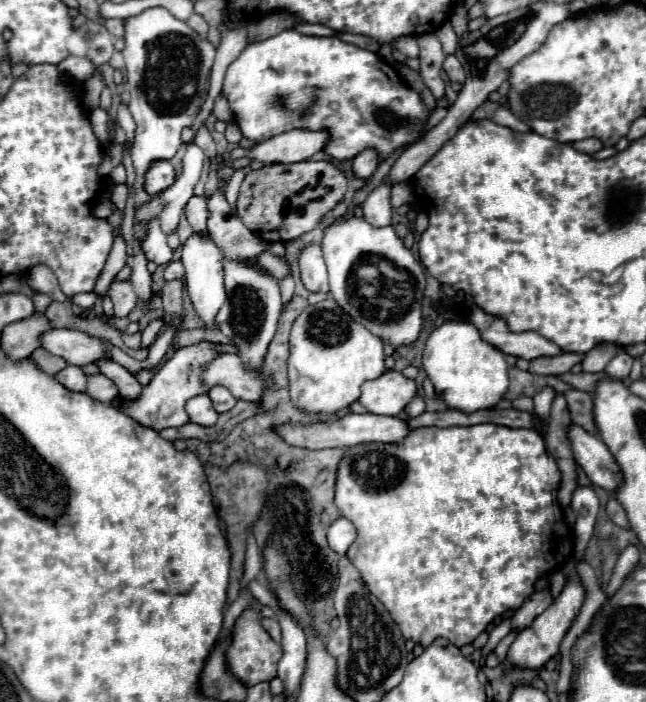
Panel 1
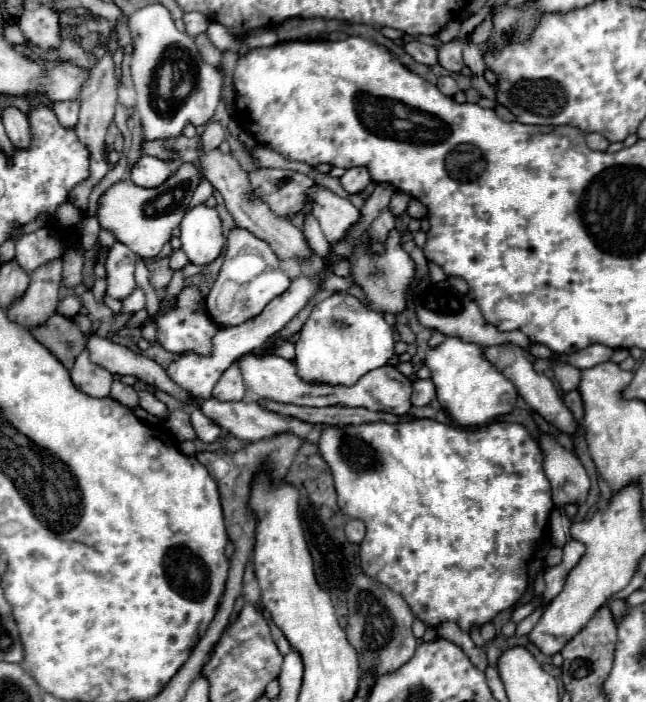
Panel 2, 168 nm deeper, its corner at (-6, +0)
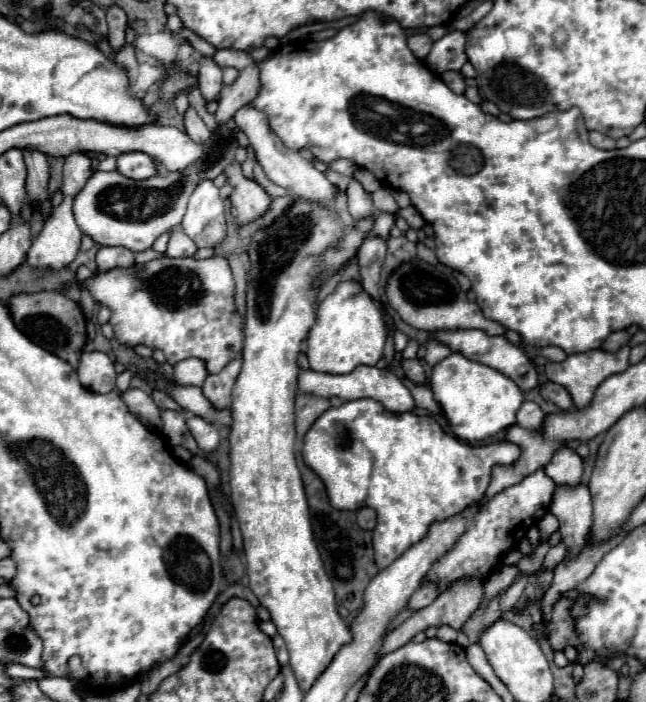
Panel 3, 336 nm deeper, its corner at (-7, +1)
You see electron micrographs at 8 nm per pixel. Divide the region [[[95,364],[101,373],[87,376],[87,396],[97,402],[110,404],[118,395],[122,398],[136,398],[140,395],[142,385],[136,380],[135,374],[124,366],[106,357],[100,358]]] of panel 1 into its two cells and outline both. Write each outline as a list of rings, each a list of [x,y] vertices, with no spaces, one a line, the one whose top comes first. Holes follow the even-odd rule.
[[[106,357],[100,358],[95,364],[104,376],[114,382],[116,388],[118,388],[119,396],[122,396],[122,398],[136,398],[140,395],[142,385],[136,380],[135,374],[126,370],[124,366]]]
[[[102,373],[87,376],[85,394],[97,402],[103,402],[103,404],[113,403],[119,395],[114,382]]]

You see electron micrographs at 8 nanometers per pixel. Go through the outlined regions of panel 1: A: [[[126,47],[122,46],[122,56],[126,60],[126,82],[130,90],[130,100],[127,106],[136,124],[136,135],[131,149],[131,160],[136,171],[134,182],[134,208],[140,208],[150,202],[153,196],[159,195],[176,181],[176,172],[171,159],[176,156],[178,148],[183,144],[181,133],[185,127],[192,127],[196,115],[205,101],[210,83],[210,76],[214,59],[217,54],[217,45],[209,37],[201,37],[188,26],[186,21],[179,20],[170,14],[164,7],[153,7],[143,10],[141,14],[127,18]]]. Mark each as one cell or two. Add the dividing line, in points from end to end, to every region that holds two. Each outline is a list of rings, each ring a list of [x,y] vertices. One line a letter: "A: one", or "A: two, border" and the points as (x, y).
A: two, border (170, 161), (160, 159), (145, 172), (143, 187), (152, 196)

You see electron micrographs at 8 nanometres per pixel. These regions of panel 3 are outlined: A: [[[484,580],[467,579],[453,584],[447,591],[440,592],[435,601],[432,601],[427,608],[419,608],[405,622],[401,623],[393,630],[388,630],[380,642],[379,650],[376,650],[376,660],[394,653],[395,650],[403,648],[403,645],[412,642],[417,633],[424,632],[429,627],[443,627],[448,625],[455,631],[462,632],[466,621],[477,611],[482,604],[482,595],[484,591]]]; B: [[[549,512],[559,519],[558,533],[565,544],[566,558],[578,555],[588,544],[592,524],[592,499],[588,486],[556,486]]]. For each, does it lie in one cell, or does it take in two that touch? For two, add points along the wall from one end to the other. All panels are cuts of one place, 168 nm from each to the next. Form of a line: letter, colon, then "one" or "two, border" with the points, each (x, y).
A: one
B: one

